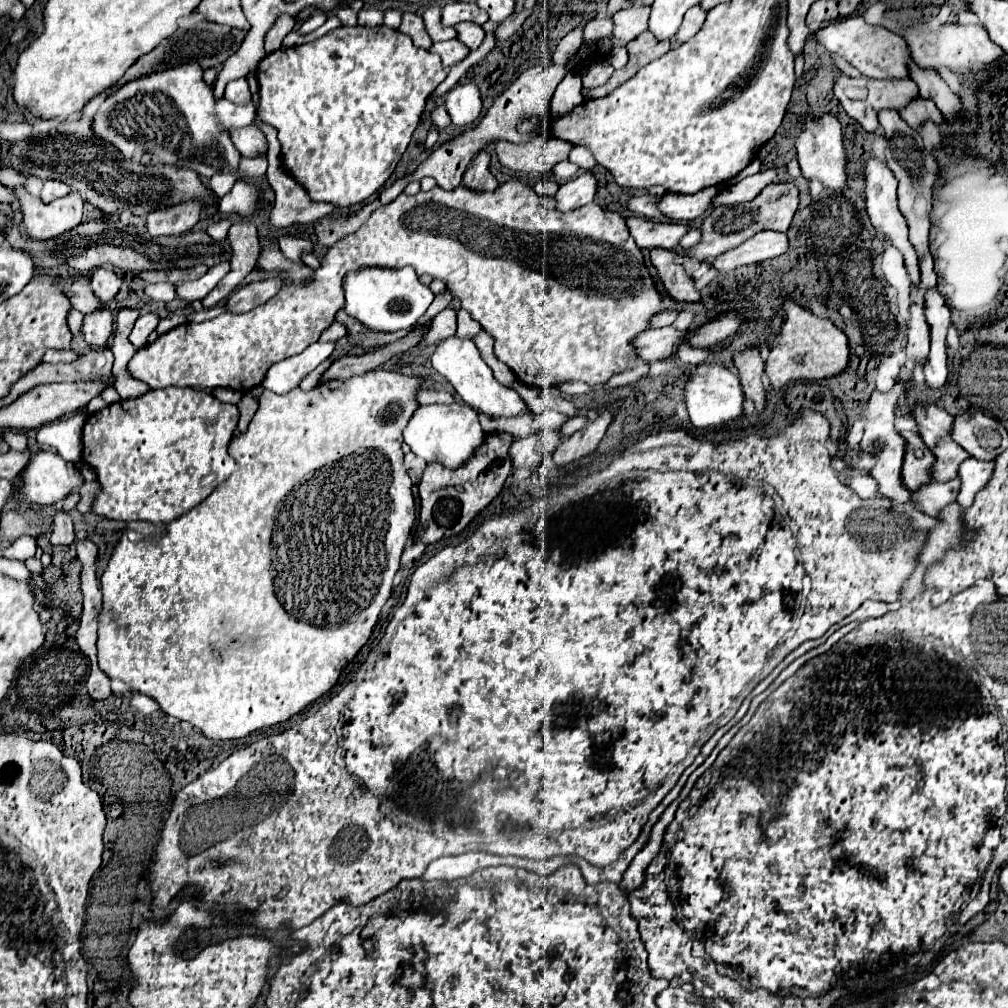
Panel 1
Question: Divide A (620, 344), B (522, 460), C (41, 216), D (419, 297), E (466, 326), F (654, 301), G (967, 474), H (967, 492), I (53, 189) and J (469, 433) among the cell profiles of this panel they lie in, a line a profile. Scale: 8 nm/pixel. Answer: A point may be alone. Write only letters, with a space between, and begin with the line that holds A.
A F
B
C
D
E
G H
I
J

